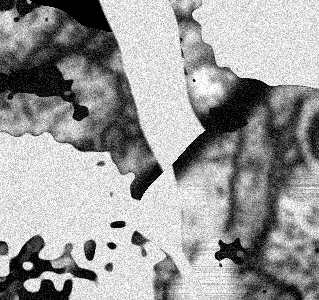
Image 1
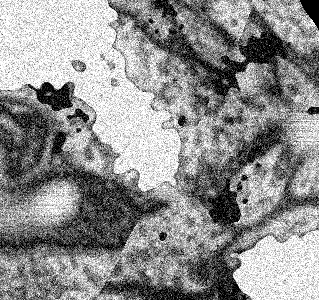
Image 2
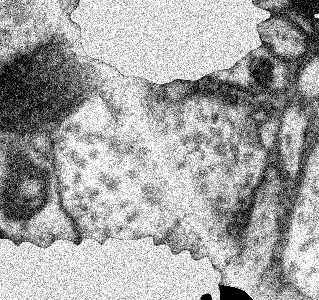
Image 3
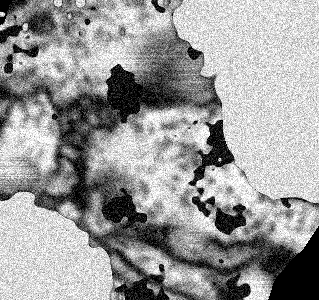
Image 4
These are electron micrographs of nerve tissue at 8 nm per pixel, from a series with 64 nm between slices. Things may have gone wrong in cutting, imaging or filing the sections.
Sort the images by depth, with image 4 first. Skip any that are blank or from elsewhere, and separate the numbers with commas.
4, 3, 2, 1

